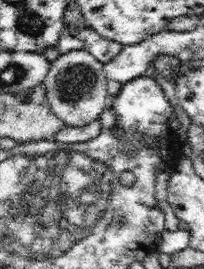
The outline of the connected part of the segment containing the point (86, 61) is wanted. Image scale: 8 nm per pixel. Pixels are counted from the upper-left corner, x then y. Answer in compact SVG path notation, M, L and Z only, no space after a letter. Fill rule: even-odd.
M73 50L52 61L44 87L52 112L63 121L64 126L90 124L100 118L105 108L107 81L103 64L87 50Z

